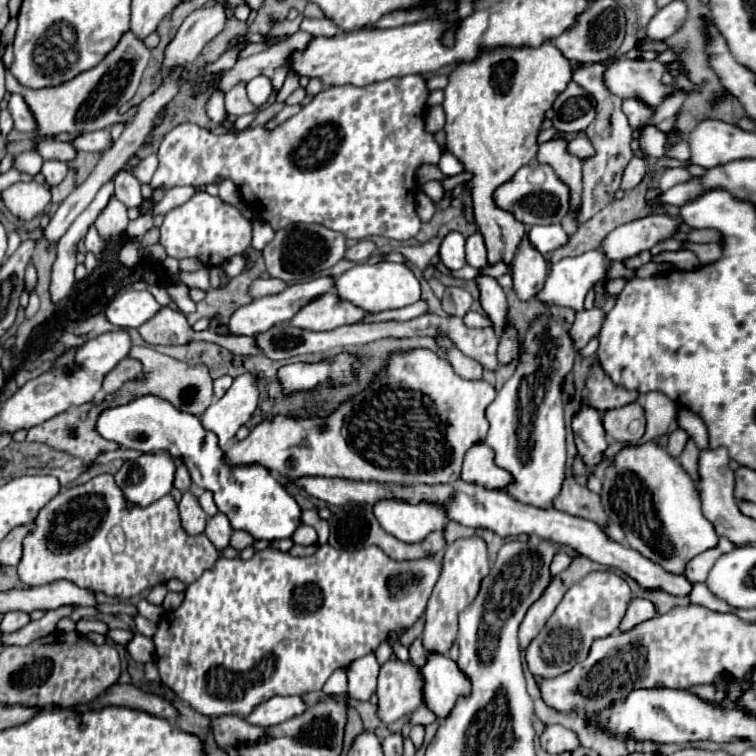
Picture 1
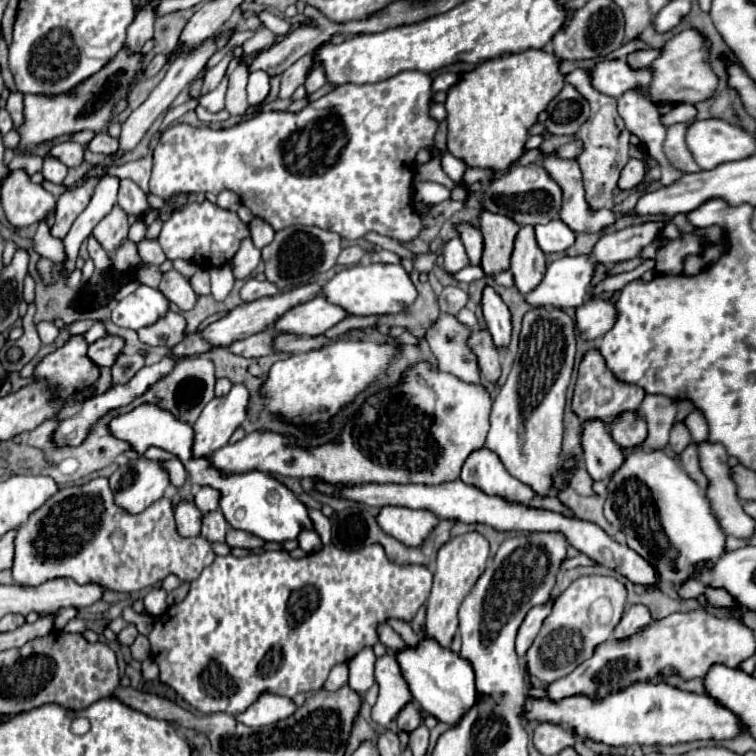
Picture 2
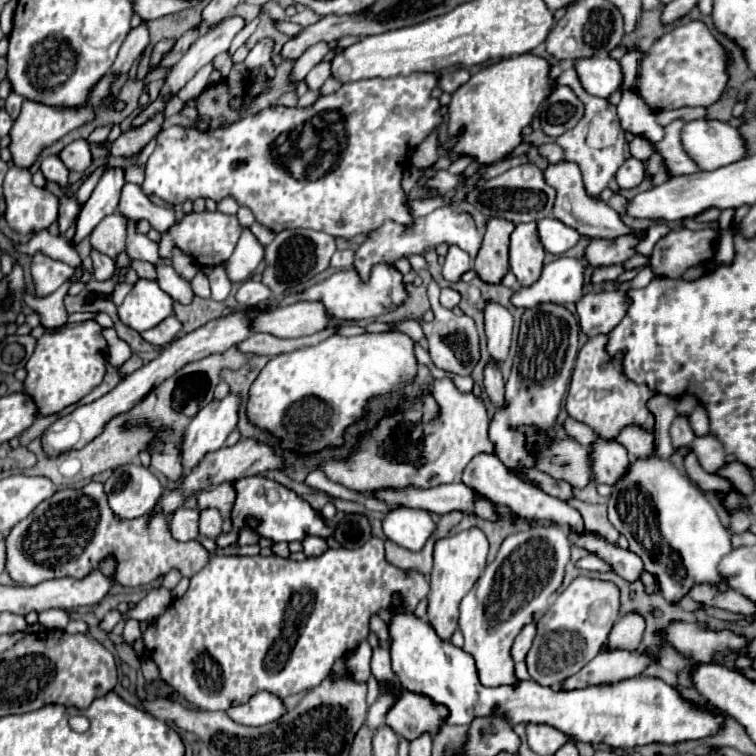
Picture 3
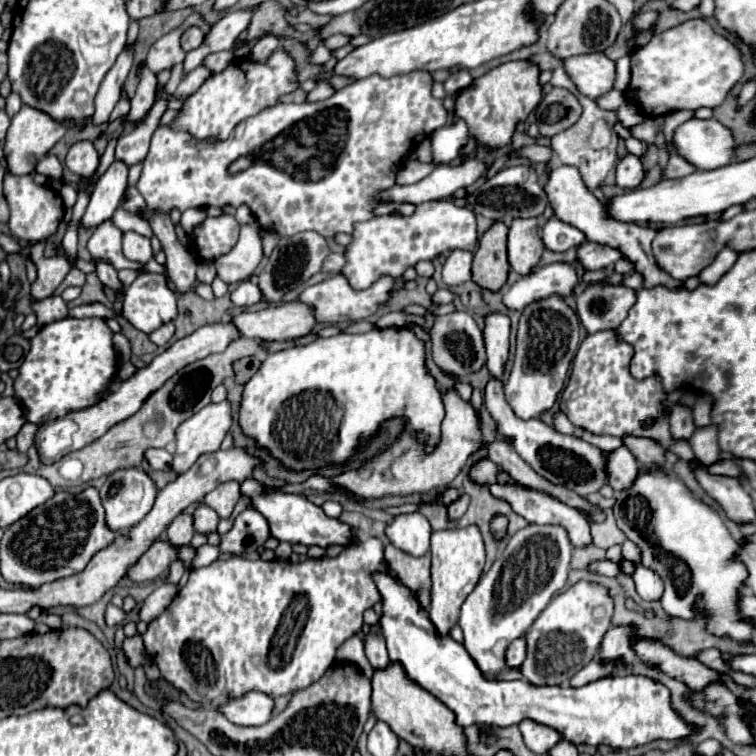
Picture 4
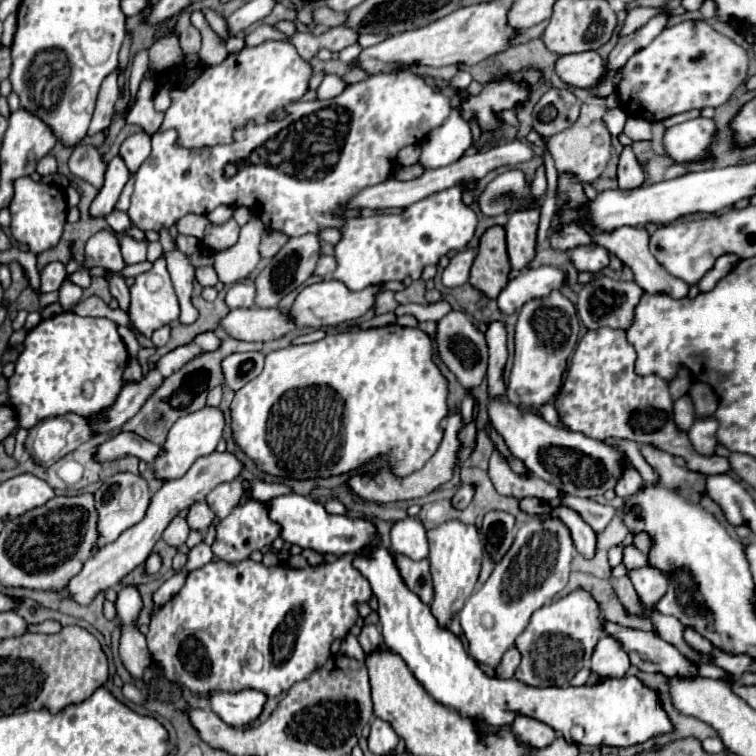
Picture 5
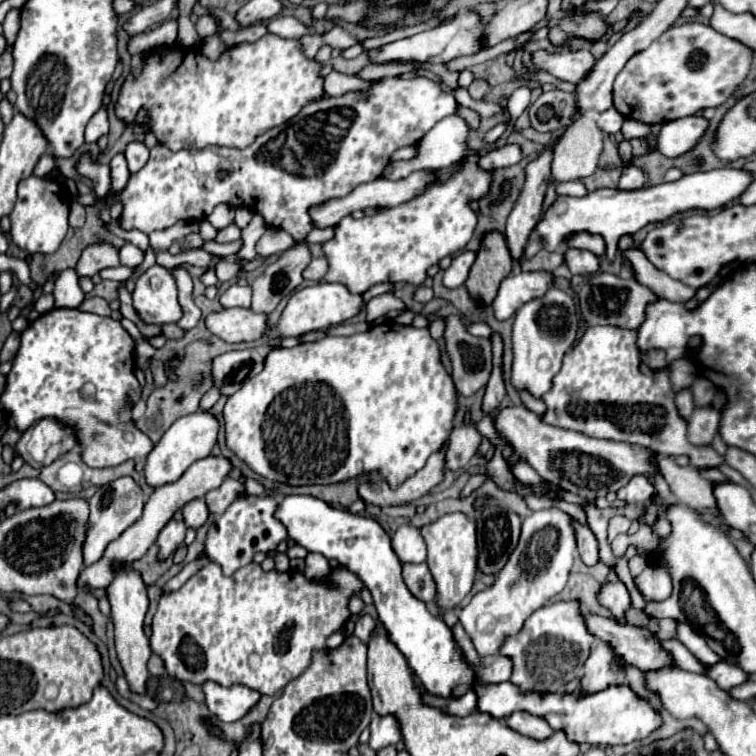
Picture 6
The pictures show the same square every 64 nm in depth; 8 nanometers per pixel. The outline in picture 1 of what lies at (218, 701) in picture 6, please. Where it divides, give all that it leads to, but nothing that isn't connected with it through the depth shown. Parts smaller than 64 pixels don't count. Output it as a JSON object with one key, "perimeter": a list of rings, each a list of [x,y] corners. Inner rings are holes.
{"perimeter":[[[274,696],[268,702],[262,702],[246,720],[256,726],[274,726],[282,724],[284,720],[290,720],[292,716],[300,716],[300,712],[306,712],[308,704],[300,696]]]}

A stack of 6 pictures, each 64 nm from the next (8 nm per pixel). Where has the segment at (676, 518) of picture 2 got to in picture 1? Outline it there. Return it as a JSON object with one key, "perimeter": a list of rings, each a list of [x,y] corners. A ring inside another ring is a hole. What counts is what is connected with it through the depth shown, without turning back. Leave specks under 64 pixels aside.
{"perimeter":[[[654,440],[626,444],[610,460],[600,496],[608,520],[624,530],[630,548],[668,572],[682,574],[690,558],[718,542],[714,526],[702,514],[694,480],[680,468],[680,462]]]}

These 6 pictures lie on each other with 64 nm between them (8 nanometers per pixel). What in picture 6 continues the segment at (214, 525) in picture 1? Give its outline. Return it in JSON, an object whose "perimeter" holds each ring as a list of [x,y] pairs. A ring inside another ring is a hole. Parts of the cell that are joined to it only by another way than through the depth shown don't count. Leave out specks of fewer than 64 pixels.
{"perimeter":[[[198,498],[198,500],[188,502],[188,504],[182,508],[182,516],[184,516],[184,522],[186,522],[188,528],[198,530],[198,528],[202,528],[202,526],[208,522],[210,512],[208,512],[206,502],[204,502],[202,498]]]}

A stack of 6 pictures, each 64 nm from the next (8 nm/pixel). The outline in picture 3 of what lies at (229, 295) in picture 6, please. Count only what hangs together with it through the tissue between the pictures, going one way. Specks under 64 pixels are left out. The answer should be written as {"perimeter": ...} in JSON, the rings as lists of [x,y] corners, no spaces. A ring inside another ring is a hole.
{"perimeter":[[[252,278],[244,280],[238,294],[236,294],[238,304],[244,306],[244,308],[256,306],[256,304],[268,300],[268,298],[272,298],[272,290],[266,284],[262,284],[260,280],[252,280]]]}

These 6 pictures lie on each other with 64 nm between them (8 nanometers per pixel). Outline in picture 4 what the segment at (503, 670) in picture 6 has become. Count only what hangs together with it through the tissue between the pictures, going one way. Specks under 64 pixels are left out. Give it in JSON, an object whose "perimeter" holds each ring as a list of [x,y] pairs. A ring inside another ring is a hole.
{"perimeter":[[[520,636],[510,644],[510,648],[506,652],[506,662],[510,668],[520,666],[524,662],[524,656],[526,656],[526,644],[524,644],[524,636]]]}

